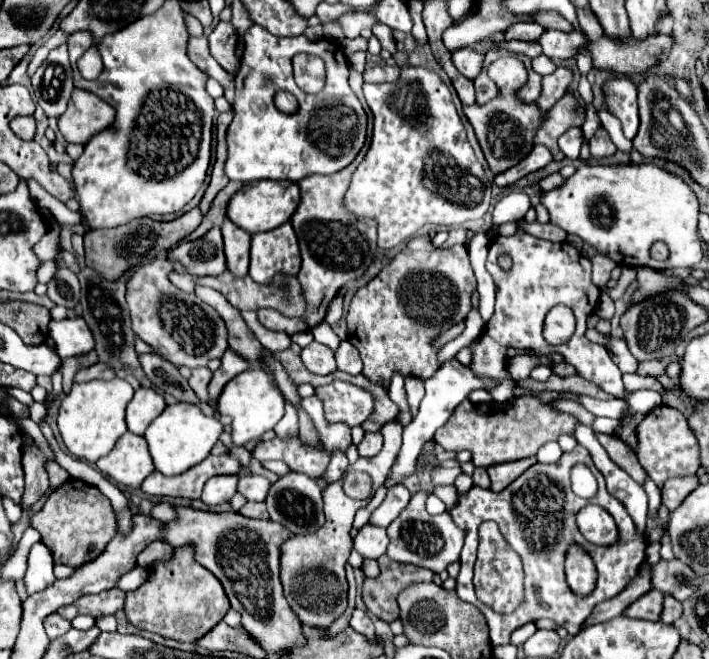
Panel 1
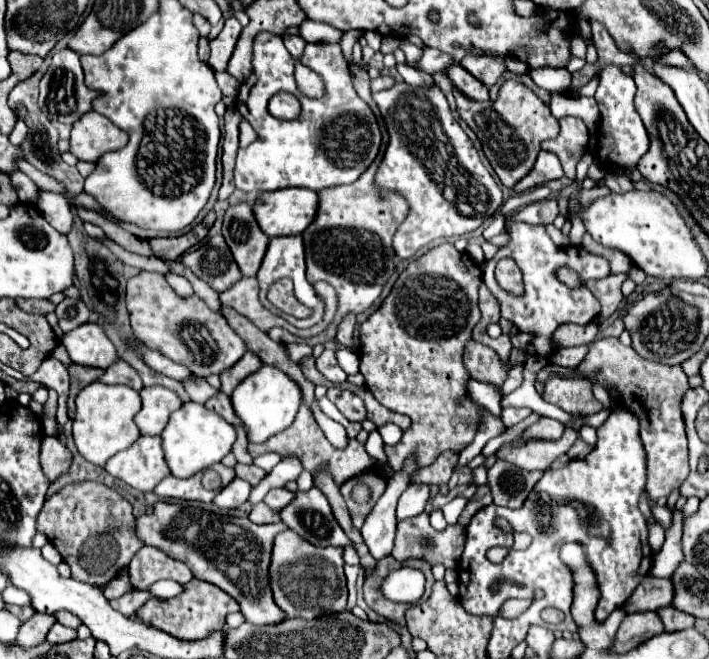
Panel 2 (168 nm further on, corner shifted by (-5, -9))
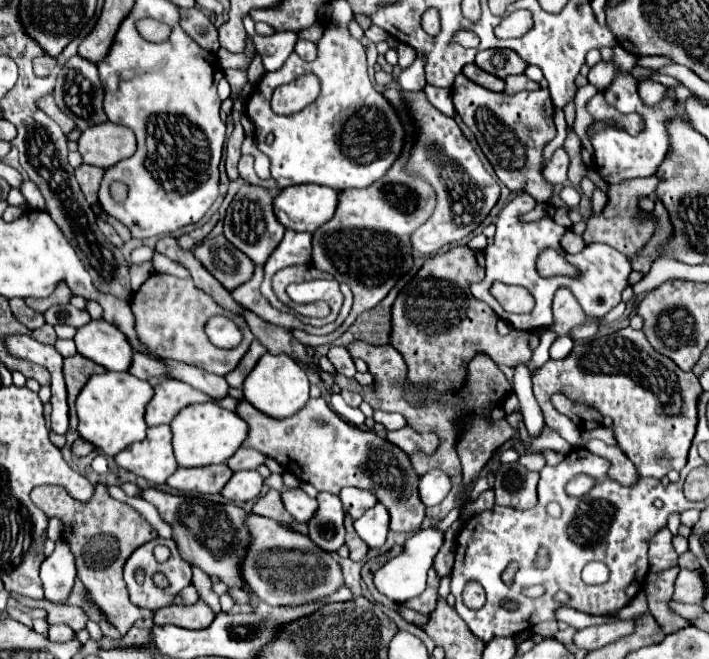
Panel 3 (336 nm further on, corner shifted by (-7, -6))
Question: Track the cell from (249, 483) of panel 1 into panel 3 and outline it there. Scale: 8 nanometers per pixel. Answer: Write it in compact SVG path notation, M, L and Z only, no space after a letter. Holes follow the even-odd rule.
M286 489L282 493L282 501L284 501L288 513L300 523L308 523L308 519L312 519L316 505L318 505L316 499L308 497L302 489Z

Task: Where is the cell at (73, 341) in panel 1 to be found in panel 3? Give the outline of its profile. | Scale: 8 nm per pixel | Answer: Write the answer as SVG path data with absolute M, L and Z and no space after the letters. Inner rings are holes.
M90 321L78 329L76 337L78 353L106 367L108 371L128 371L132 363L132 345L126 335L108 321Z

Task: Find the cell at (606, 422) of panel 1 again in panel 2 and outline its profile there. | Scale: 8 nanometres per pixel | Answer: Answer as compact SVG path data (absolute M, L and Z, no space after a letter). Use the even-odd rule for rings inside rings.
M578 438L576 442L574 442L574 446L568 450L568 458L584 458L584 456L588 456L590 454L590 450L592 450L592 446L588 444L588 442L584 442L582 438Z

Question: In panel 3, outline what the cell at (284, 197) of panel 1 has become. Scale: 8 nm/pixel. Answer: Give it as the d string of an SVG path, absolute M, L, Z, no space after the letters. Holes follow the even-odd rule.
M292 185L274 199L274 213L292 231L314 233L336 213L338 191L324 185Z

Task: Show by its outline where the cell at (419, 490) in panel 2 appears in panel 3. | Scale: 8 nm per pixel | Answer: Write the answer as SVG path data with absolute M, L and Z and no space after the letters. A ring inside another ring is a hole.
M432 469L420 479L420 499L426 507L442 503L450 489L452 489L450 477L444 475L444 471L440 469Z

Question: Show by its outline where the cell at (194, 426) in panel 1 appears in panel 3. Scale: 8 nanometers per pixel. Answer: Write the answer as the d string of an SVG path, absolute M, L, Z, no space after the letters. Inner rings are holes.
M212 401L196 403L192 407L184 407L180 415L172 421L172 433L174 433L174 455L180 467L204 467L204 465L216 465L226 463L228 457L232 457L240 445L244 443L248 435L248 423L236 415L236 411L228 411Z

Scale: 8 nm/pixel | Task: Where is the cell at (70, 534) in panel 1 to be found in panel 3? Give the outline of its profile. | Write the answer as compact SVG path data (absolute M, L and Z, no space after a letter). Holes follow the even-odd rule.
M96 485L96 493L90 503L80 503L72 499L64 487L36 487L32 491L32 501L48 517L60 517L66 525L64 539L76 555L78 577L96 601L96 605L104 611L104 615L108 615L110 623L120 631L120 635L124 635L138 619L152 619L152 611L138 609L130 603L128 589L122 579L124 561L132 555L132 551L156 537L154 527L150 527L148 521L134 507L110 497L104 485ZM84 571L94 573L84 579Z

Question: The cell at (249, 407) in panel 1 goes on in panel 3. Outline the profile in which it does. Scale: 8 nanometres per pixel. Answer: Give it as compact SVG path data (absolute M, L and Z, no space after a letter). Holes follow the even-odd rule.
M266 353L266 355L262 355L262 359L256 363L254 371L244 381L244 399L250 401L262 413L276 417L276 419L284 419L302 409L302 405L310 397L308 387L310 387L310 383L308 383L306 371L298 361L294 361L288 355Z

